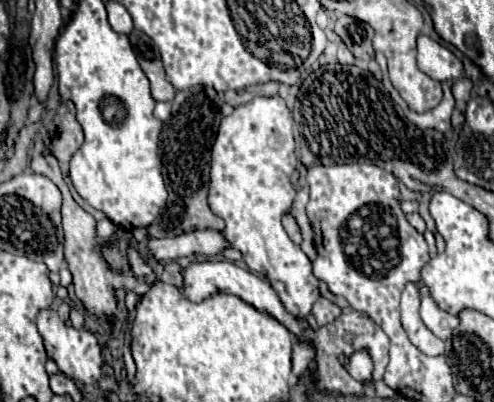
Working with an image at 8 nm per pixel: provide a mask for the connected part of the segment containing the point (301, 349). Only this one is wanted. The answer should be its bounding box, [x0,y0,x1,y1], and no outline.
[292,339,314,377]

